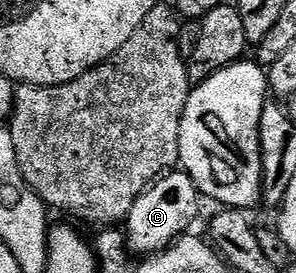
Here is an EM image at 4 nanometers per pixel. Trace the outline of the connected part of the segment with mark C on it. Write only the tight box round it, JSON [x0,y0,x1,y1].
[124,169,200,257]

